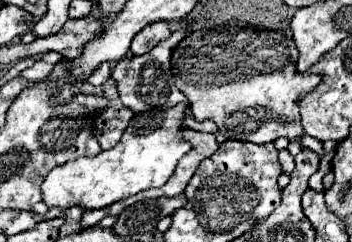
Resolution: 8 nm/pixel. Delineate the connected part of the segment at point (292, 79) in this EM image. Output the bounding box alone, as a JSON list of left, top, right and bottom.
[172,26,320,144]

